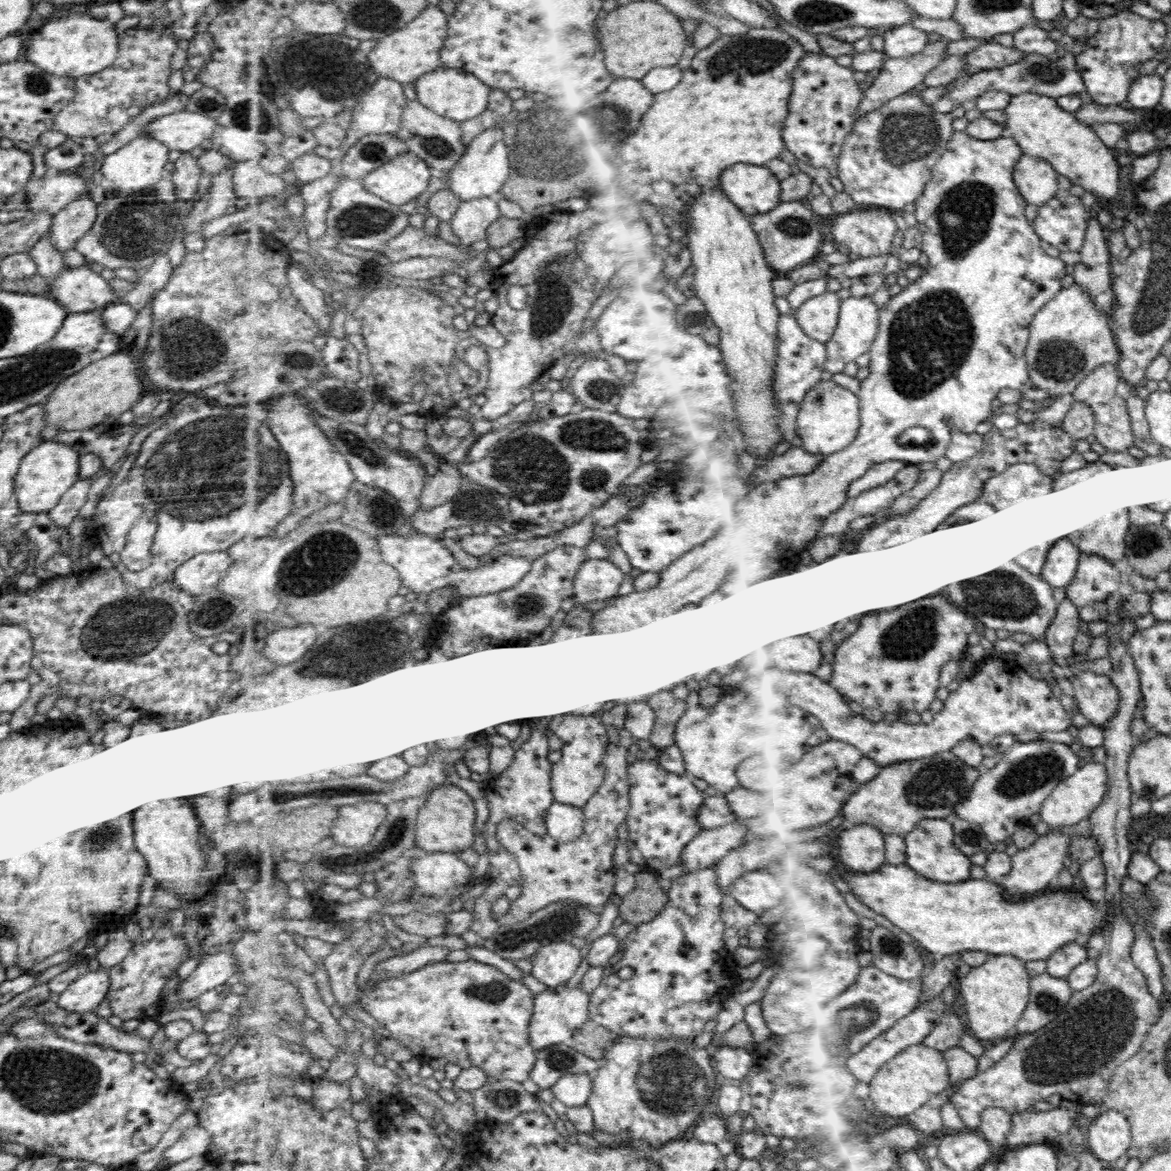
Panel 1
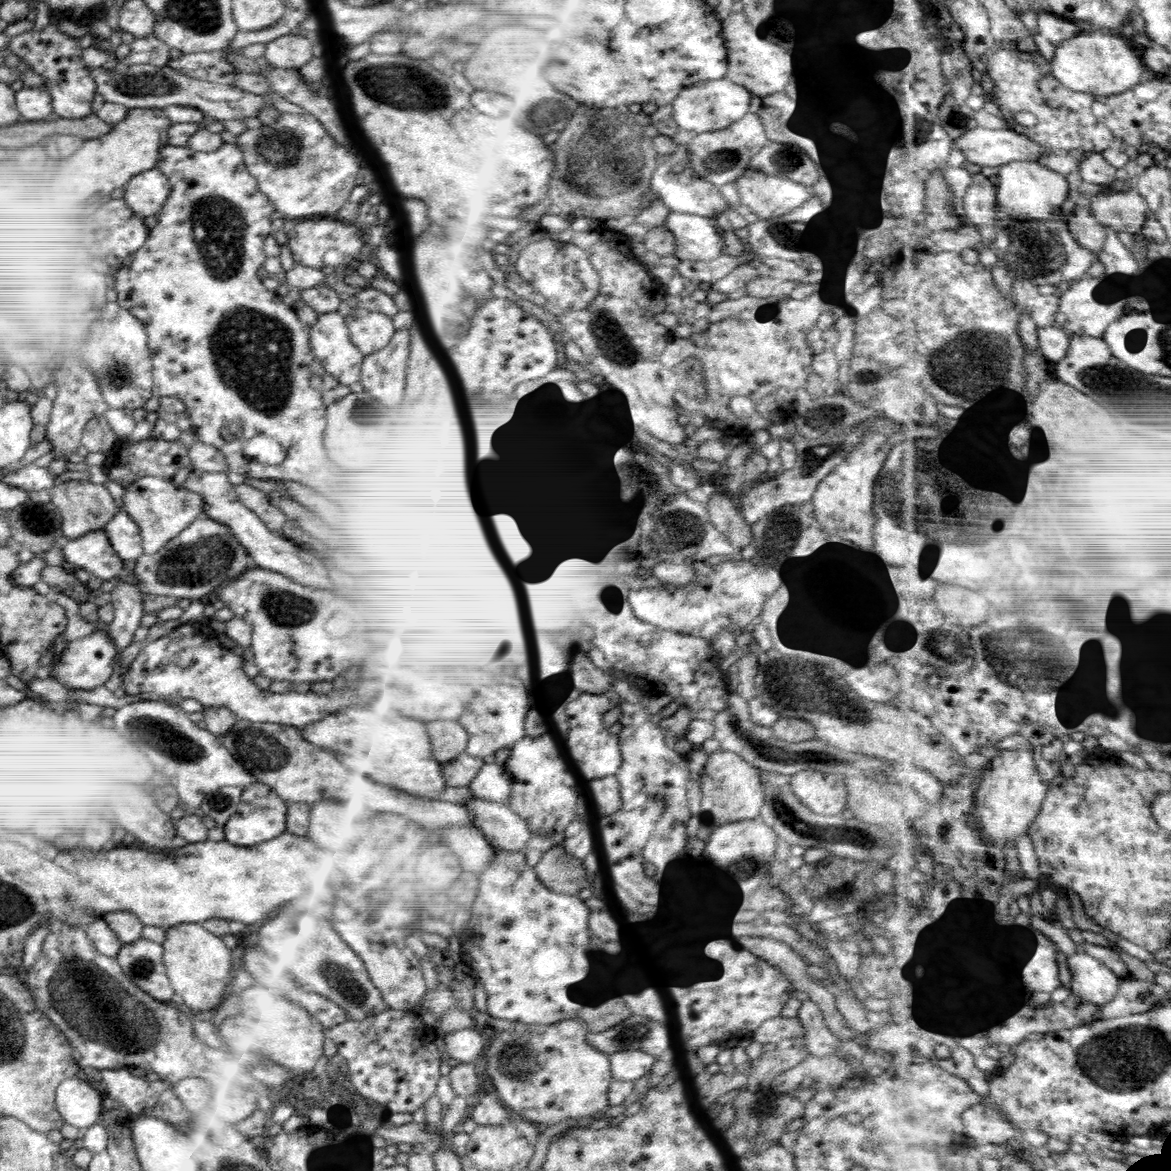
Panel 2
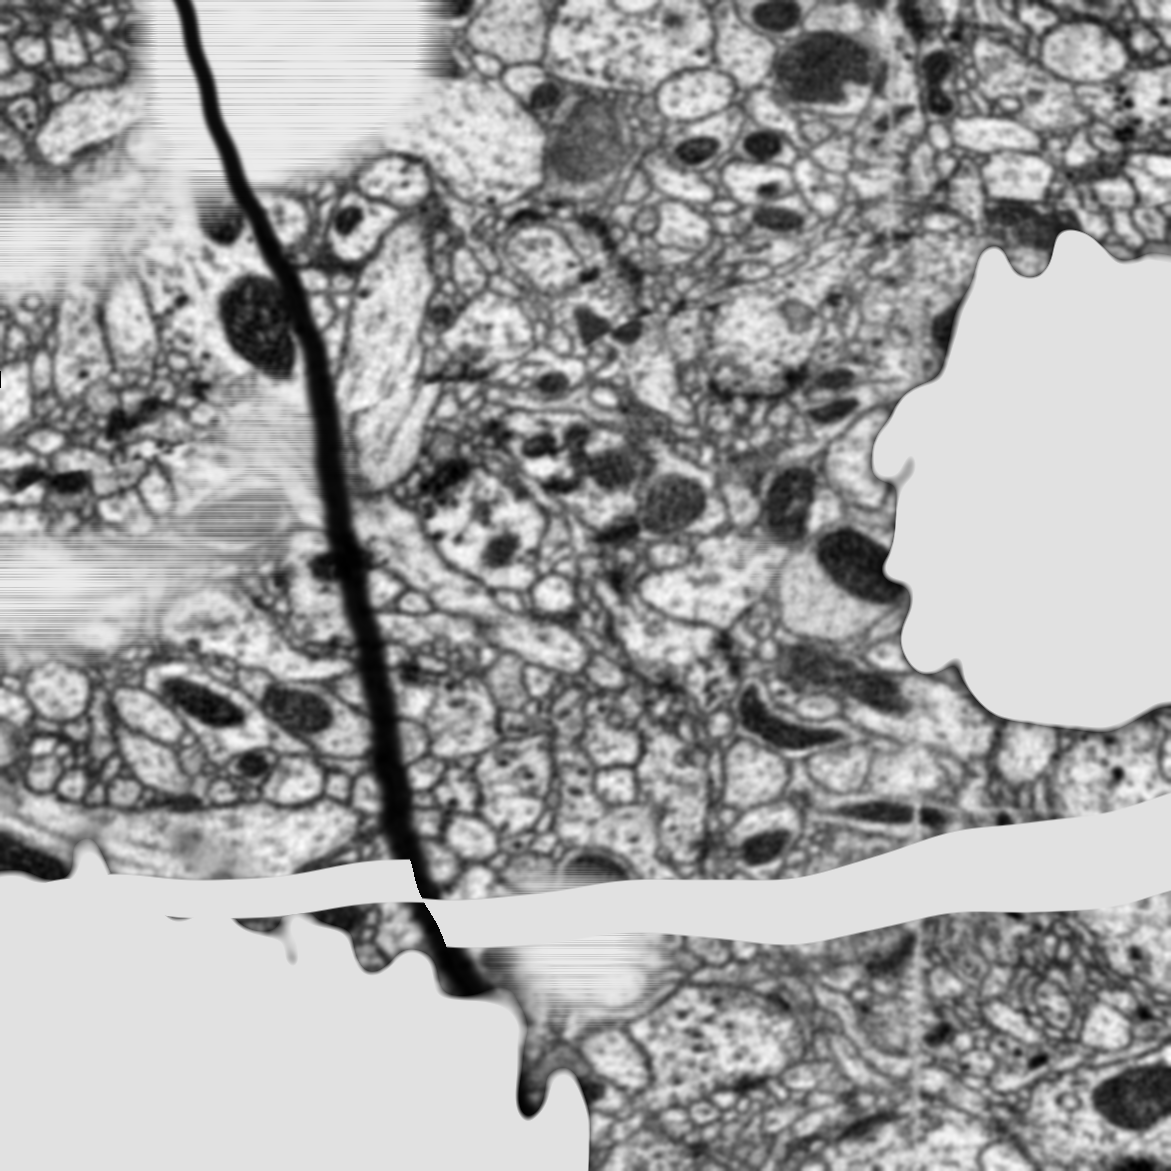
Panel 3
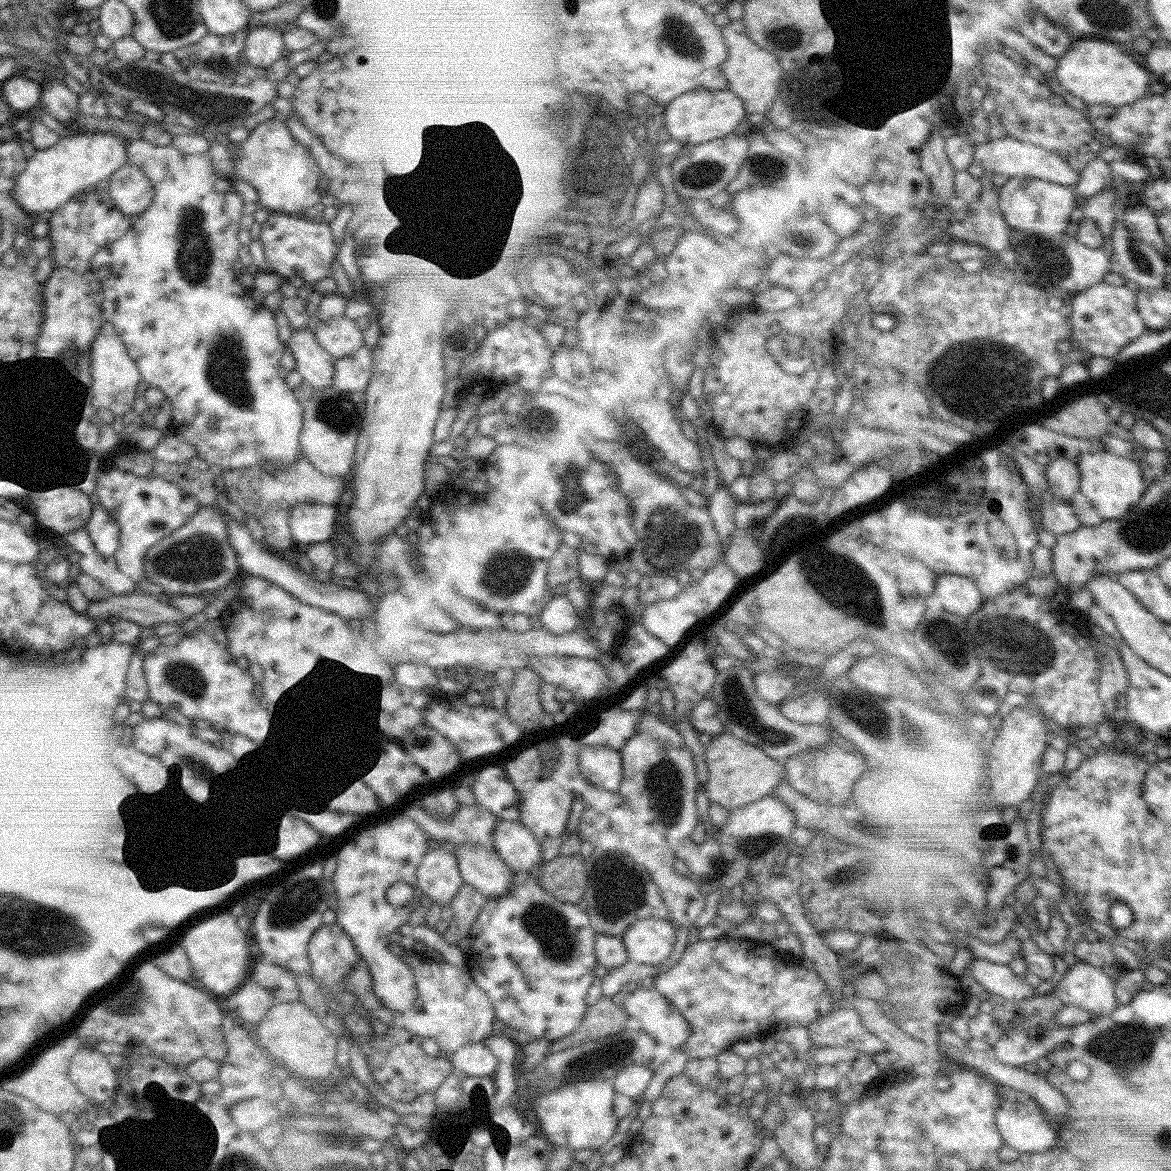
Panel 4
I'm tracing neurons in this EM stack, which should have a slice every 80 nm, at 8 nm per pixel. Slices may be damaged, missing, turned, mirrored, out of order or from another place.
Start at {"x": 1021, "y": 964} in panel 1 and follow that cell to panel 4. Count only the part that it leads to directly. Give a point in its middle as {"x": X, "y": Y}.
{"x": 218, "y": 951}

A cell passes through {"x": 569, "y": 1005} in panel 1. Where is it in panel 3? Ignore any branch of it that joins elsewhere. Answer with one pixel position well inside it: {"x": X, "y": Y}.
{"x": 615, "y": 1057}

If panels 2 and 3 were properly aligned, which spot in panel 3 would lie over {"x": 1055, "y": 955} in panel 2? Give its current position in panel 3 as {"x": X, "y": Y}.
{"x": 1068, "y": 997}

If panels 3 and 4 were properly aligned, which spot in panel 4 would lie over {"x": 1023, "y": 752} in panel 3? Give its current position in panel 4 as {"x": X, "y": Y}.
{"x": 1003, "y": 785}

